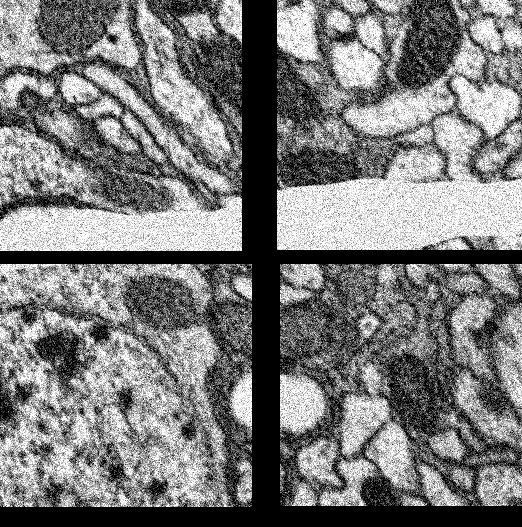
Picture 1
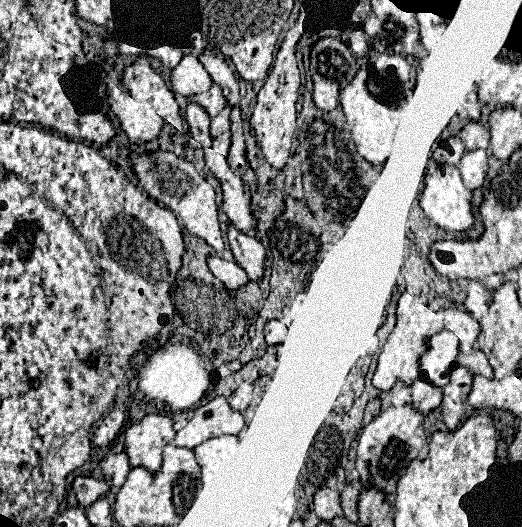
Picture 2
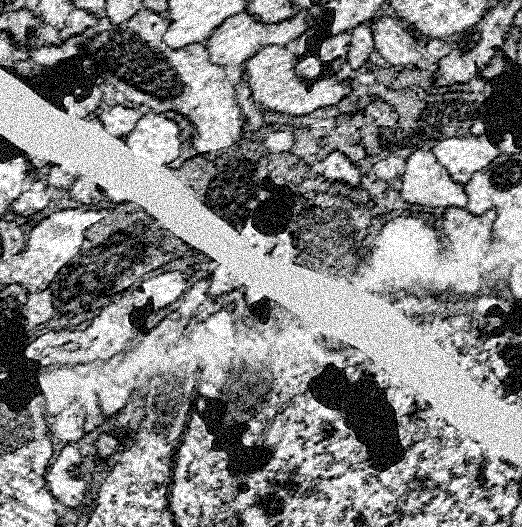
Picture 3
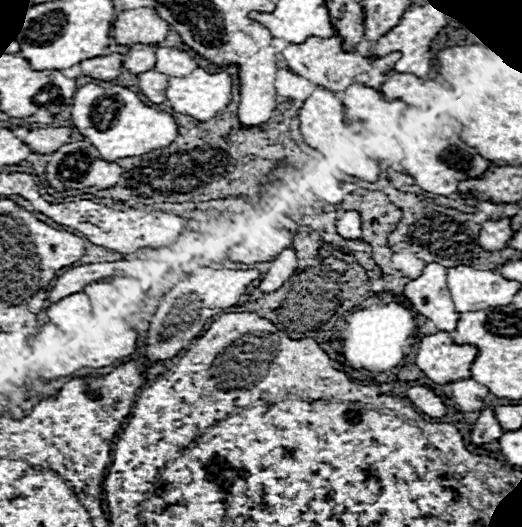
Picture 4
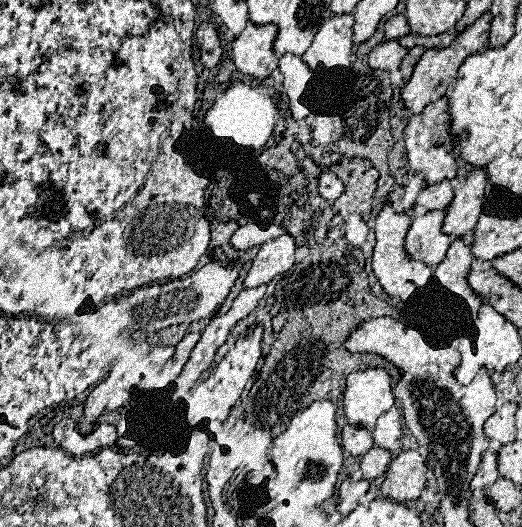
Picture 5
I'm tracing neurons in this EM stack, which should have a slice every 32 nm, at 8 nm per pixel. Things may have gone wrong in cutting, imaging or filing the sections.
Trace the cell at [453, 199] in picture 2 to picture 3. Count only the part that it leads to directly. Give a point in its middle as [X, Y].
[155, 141]

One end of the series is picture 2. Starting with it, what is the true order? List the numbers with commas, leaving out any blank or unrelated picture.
2, 4, 5, 1, 3

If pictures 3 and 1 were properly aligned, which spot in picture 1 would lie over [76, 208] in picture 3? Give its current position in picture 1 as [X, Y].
[315, 11]

